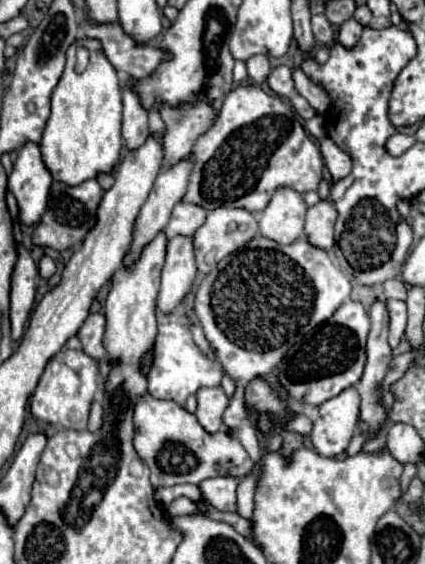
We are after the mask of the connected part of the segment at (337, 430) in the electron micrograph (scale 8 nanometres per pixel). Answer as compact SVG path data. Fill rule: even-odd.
M347 387L337 397L331 397L323 405L319 405L319 417L317 417L317 421L313 425L313 433L309 437L319 455L335 457L347 449L347 445L355 433L357 421L359 421L359 401L361 399L357 399L357 389Z

